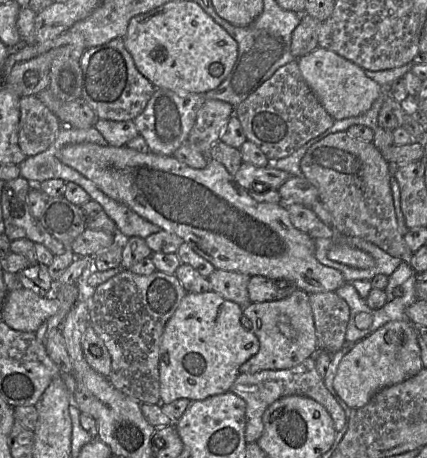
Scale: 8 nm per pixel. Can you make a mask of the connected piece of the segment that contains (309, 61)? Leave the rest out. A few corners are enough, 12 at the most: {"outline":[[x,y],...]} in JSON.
{"outline":[[324,48],[297,59],[334,120],[367,112],[382,86]]}

